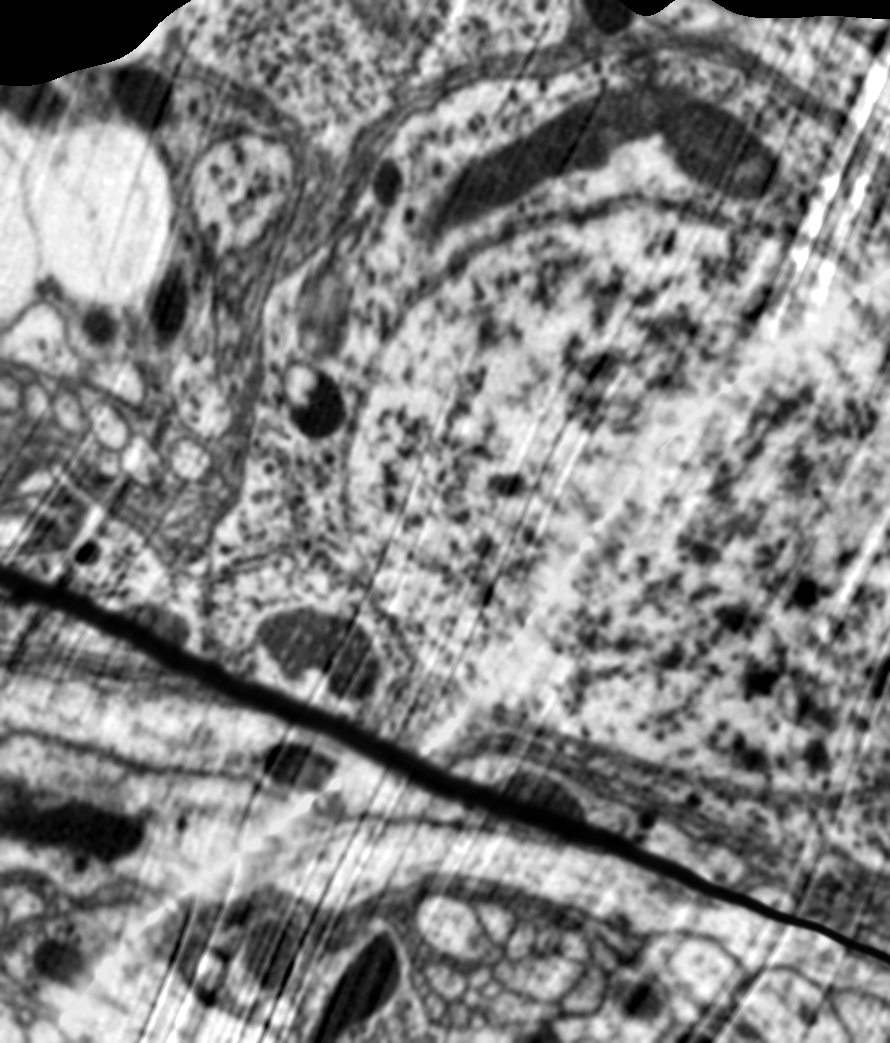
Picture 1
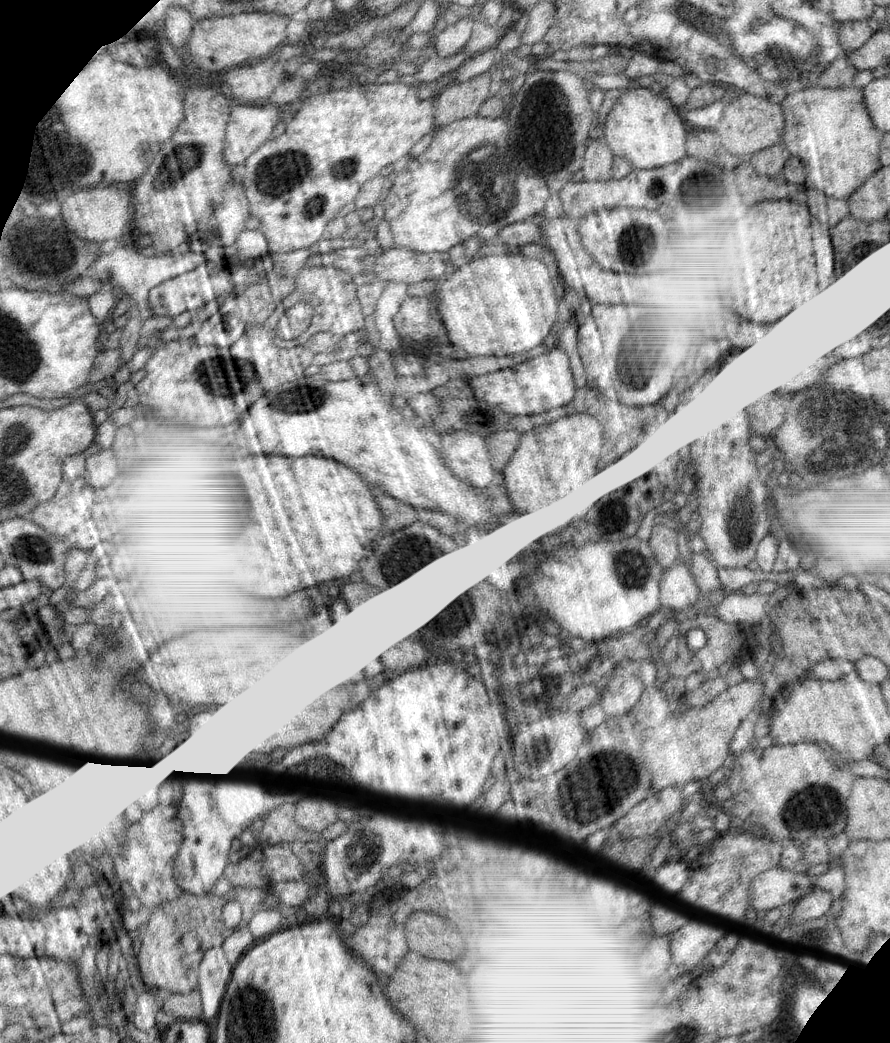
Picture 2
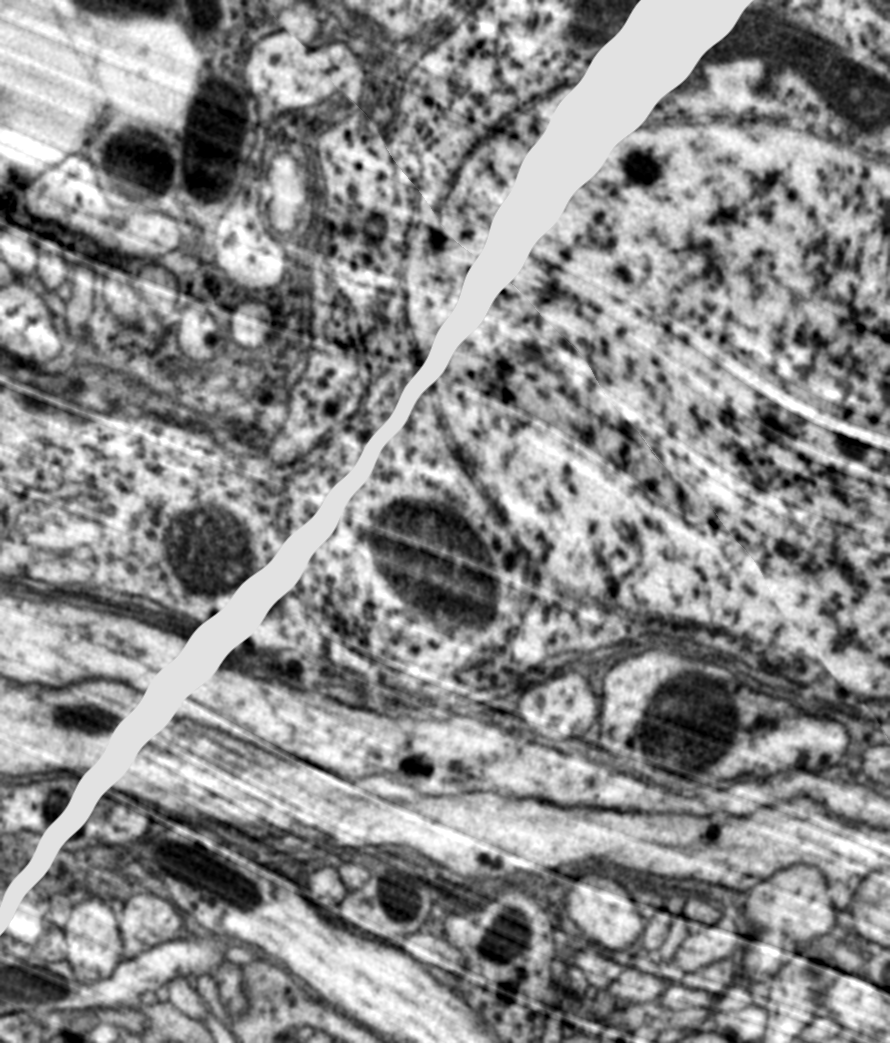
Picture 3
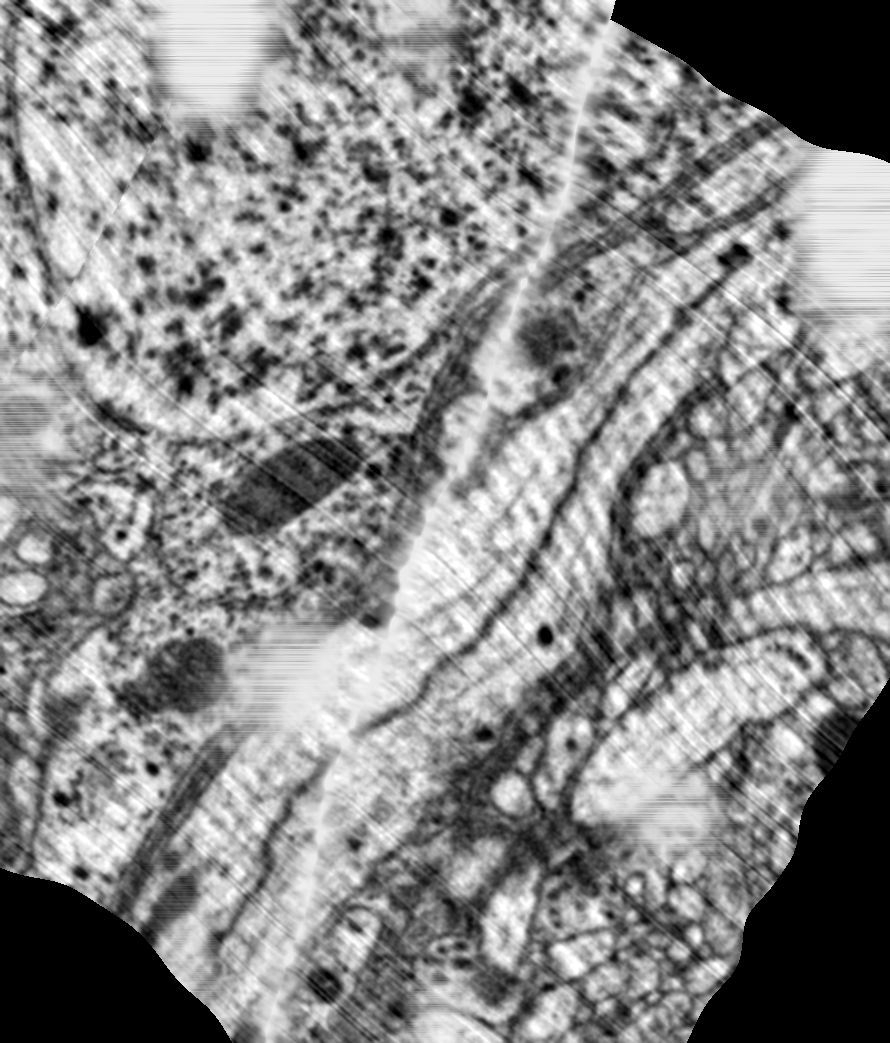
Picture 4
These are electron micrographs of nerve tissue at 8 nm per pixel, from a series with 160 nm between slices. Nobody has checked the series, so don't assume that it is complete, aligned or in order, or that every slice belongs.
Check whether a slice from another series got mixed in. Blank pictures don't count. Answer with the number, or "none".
2

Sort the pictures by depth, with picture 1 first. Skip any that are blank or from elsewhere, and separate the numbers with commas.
1, 3, 4

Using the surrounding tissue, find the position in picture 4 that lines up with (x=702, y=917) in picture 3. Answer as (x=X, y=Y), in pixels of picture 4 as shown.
(x=704, y=407)

